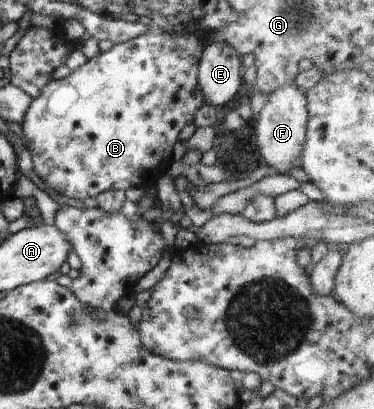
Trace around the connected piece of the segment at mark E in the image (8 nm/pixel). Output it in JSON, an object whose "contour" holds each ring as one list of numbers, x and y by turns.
{"contour":[[208,44,202,49,198,64,197,82,204,104,214,108,225,106,243,80,242,58,228,44]]}

